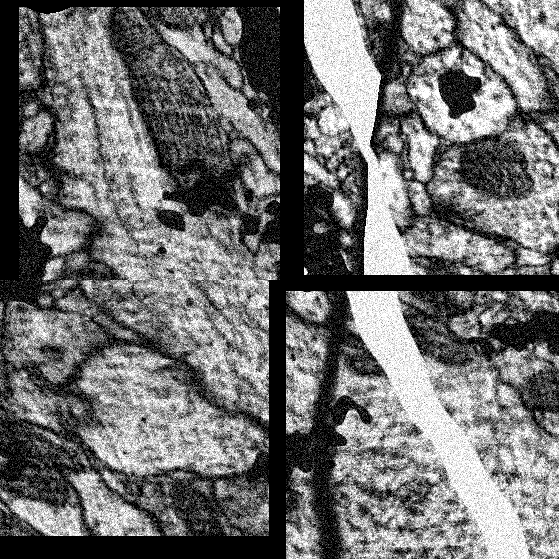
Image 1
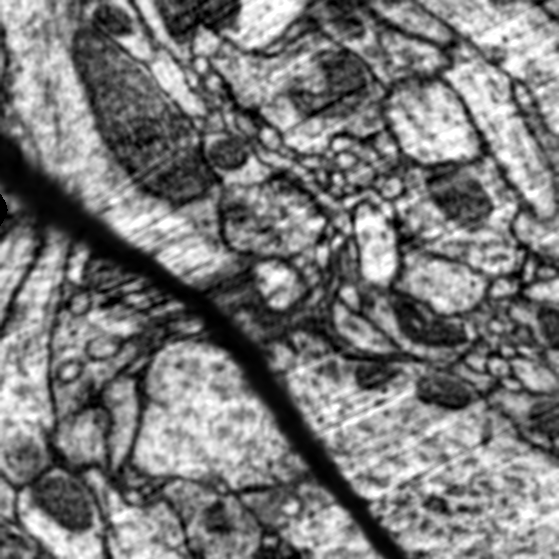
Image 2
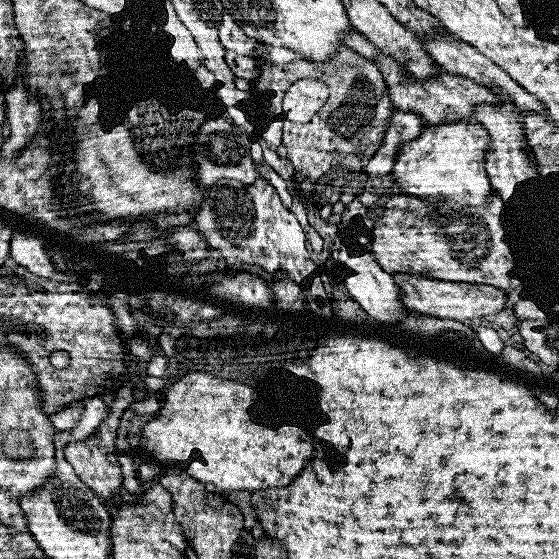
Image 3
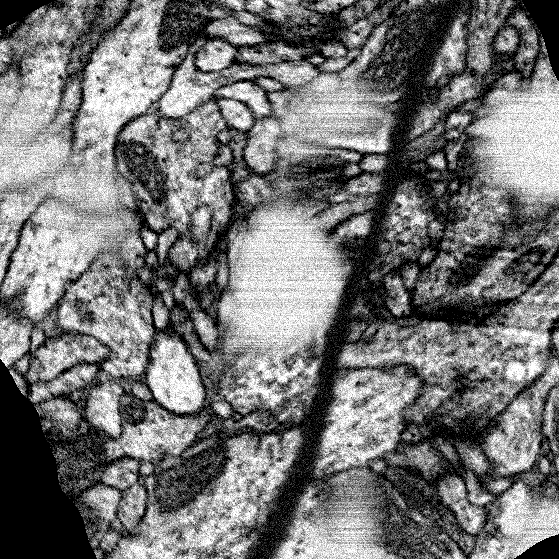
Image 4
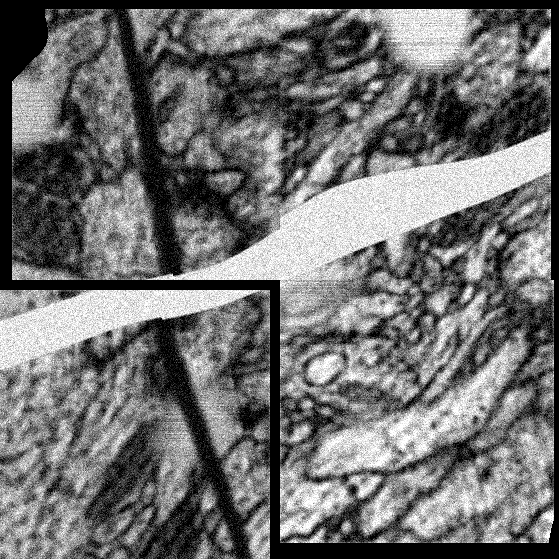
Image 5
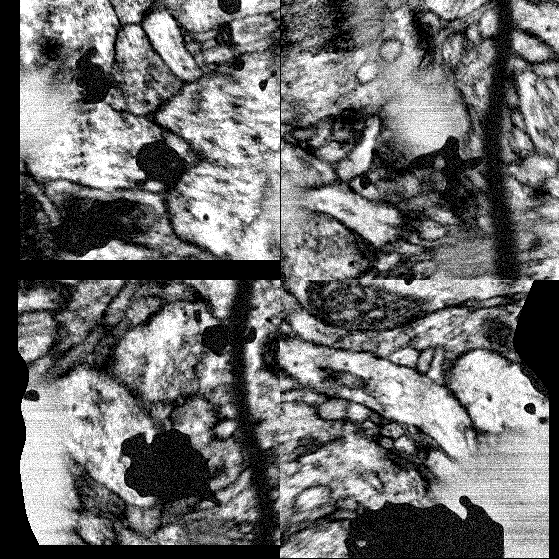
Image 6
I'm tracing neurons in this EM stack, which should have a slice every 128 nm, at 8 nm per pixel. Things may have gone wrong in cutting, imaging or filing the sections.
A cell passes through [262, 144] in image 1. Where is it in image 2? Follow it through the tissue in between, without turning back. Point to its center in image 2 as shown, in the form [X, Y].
[170, 77]

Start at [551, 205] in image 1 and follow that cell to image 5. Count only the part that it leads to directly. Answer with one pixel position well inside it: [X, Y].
[240, 479]

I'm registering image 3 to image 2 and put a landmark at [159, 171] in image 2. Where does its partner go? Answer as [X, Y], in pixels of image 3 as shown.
[167, 155]

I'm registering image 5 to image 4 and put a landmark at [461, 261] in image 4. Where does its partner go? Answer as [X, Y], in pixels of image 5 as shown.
[199, 85]

